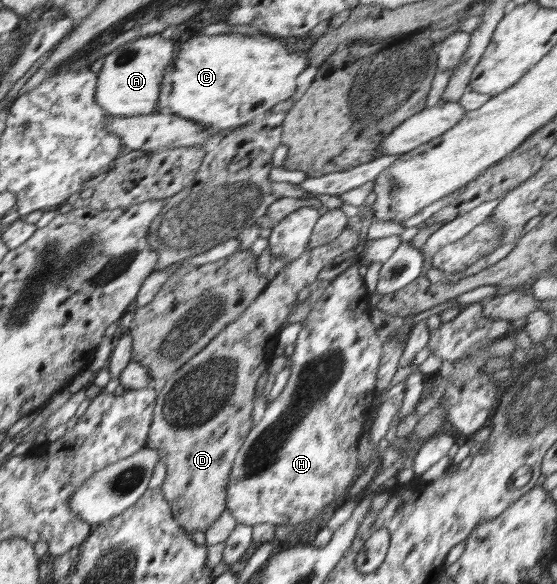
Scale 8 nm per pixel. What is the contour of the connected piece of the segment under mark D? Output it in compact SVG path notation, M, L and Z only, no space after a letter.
M345 226L330 244L307 249L297 259L290 261L233 323L226 325L199 353L168 377L165 386L157 395L146 445L156 449L161 461L166 465L166 477L160 486L161 492L171 506L174 521L189 536L195 530L205 533L209 525L226 511L229 474L235 456L252 428L255 384L274 359L273 353L278 346L279 333L299 304L297 295L315 282L319 271L335 257L350 249L359 249L355 247L358 237L359 232Z

